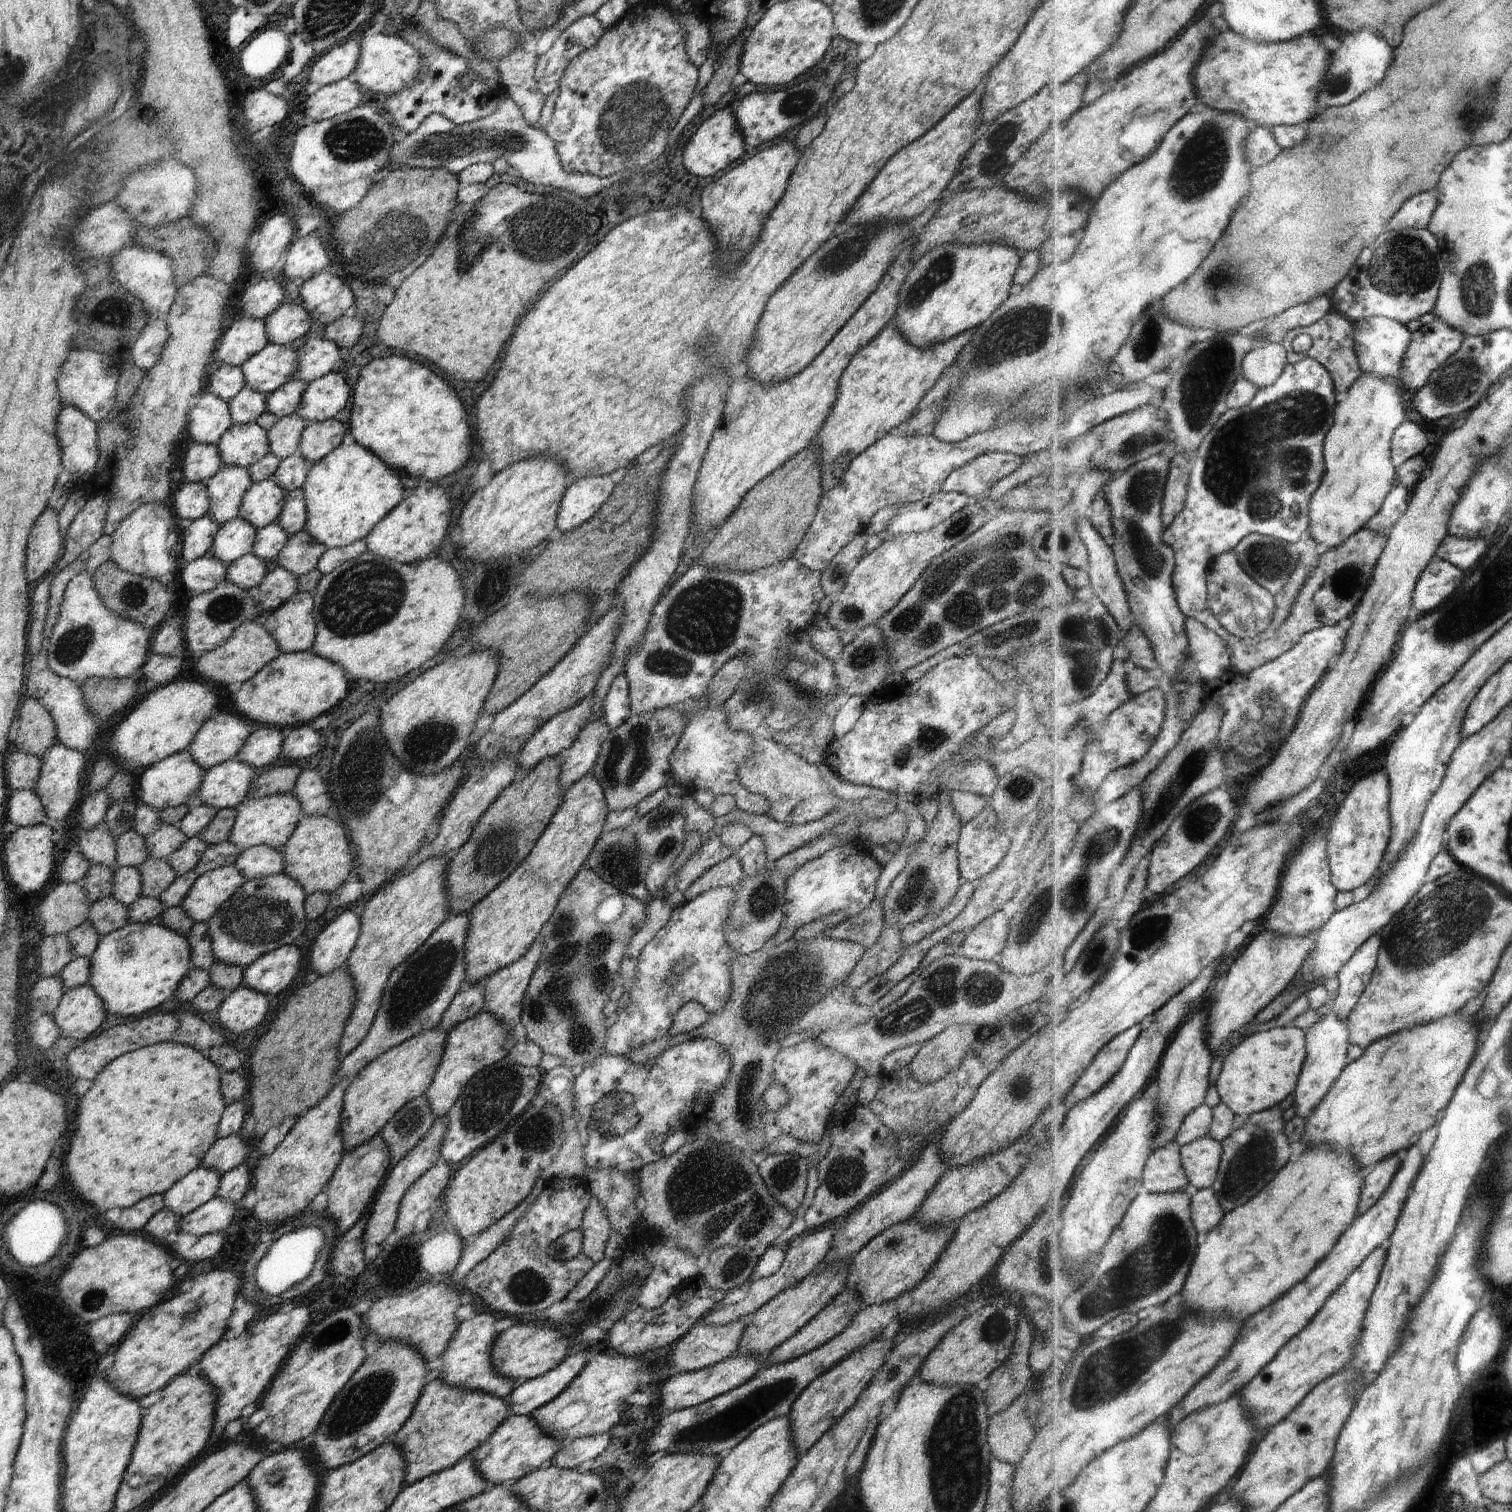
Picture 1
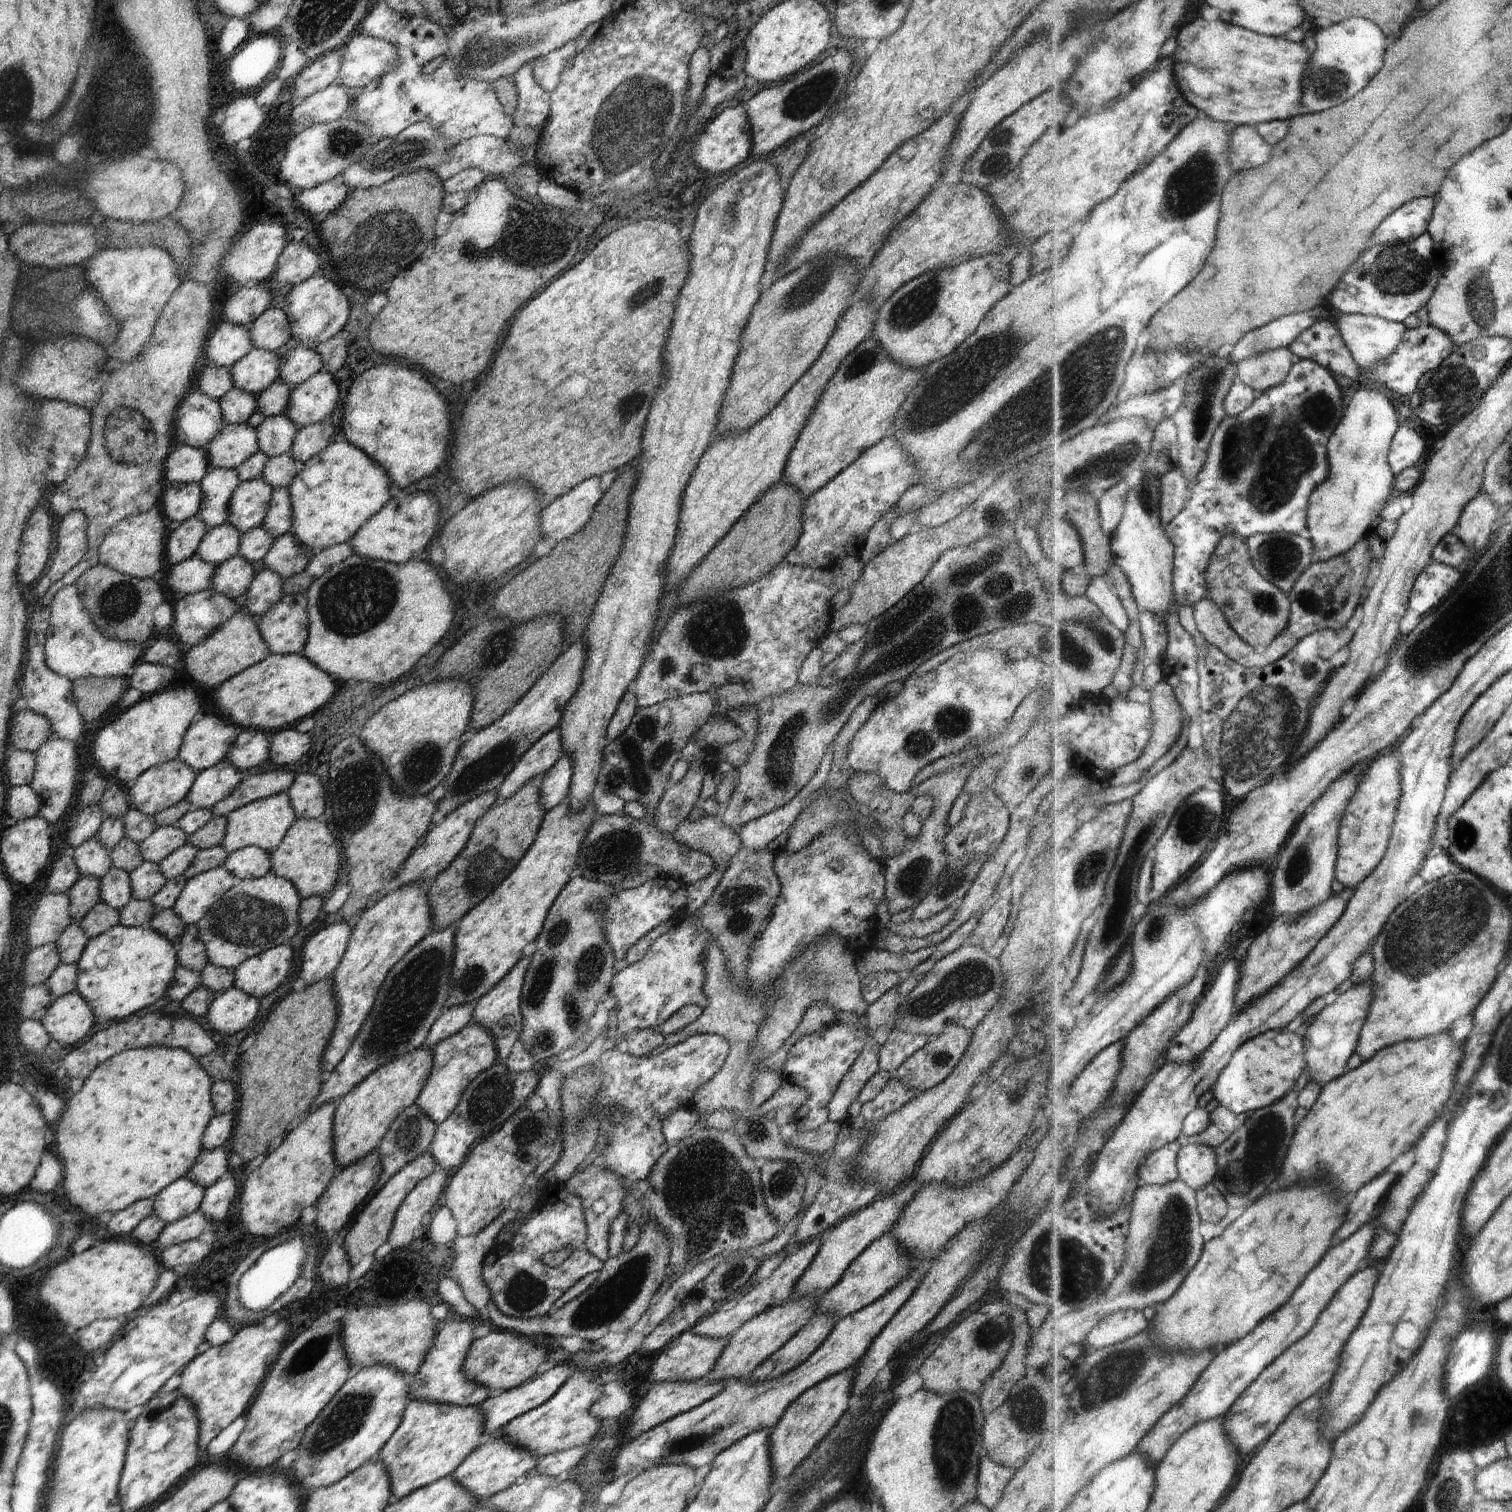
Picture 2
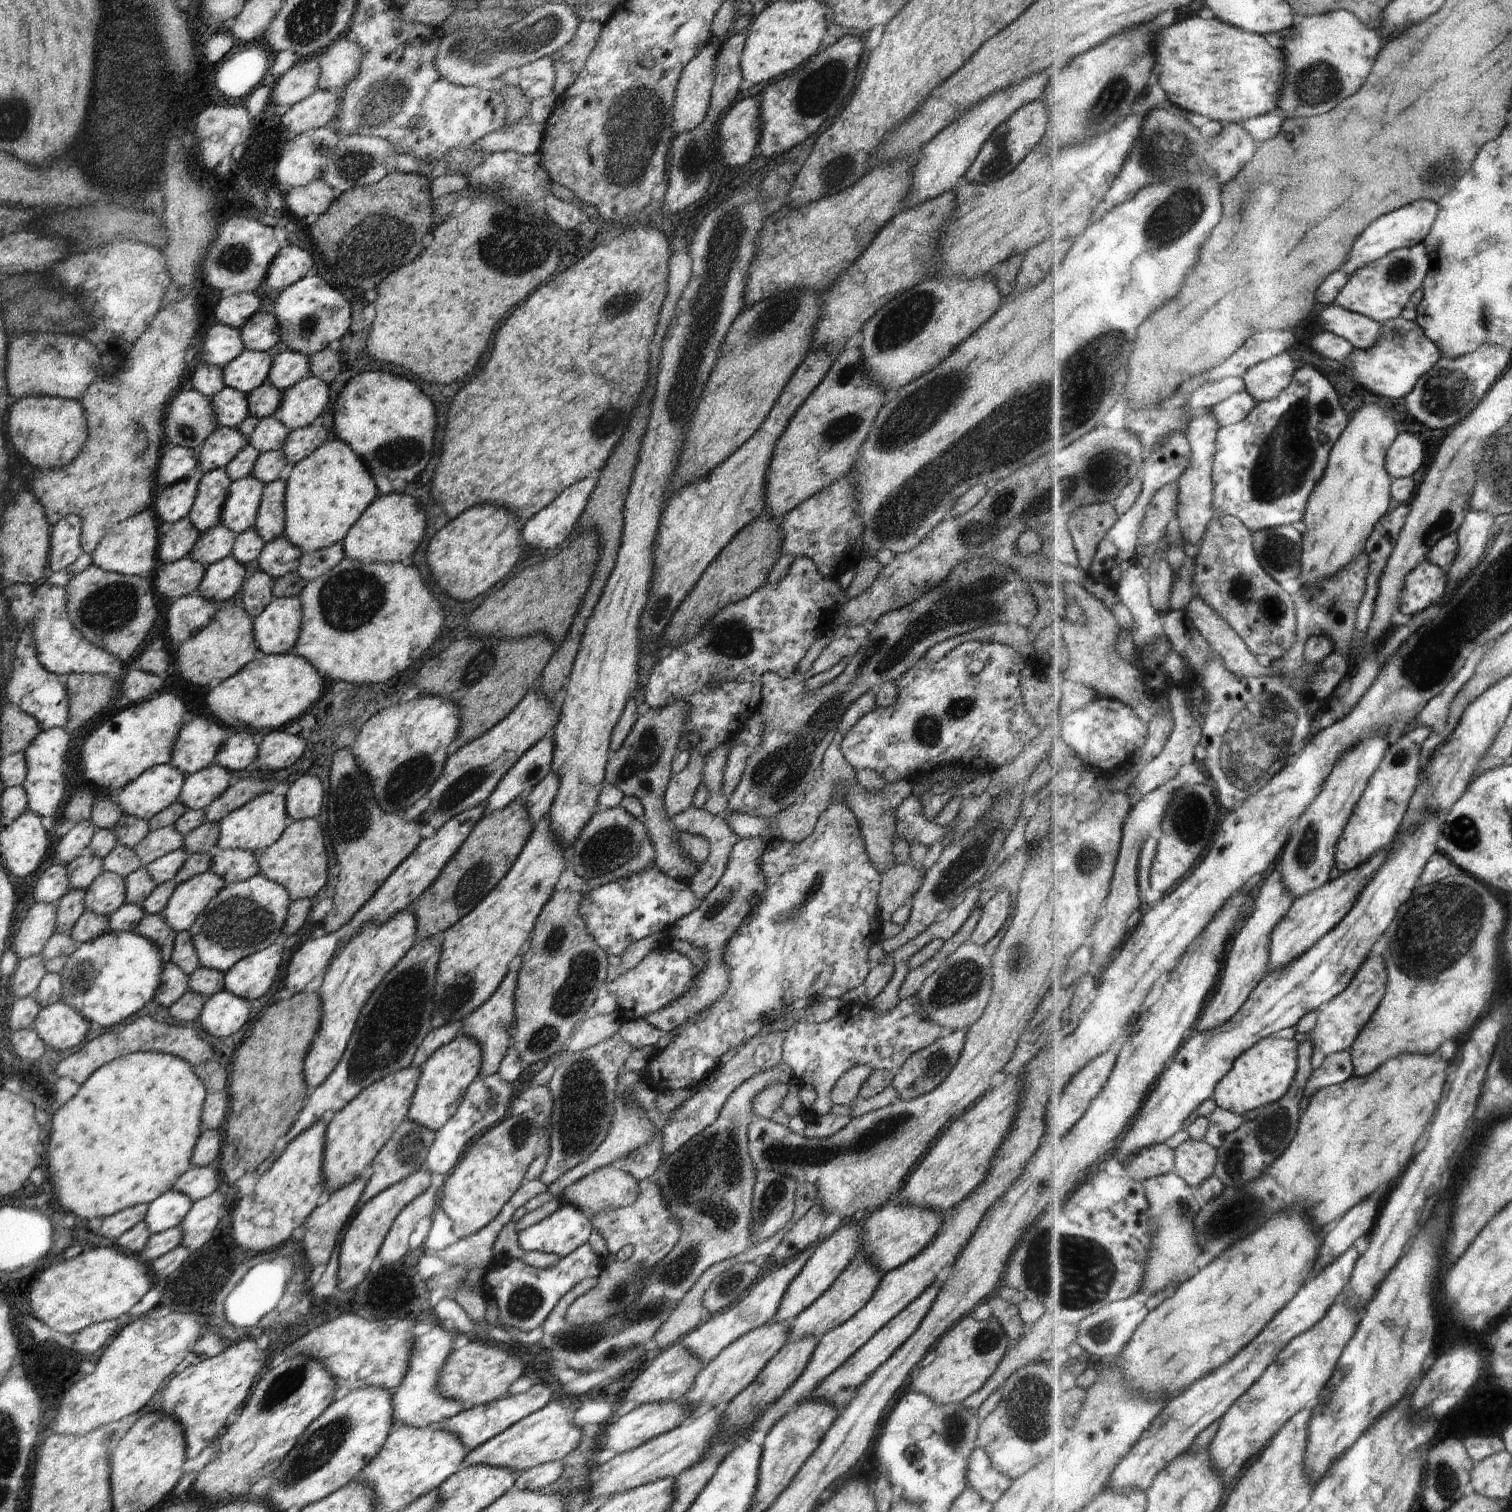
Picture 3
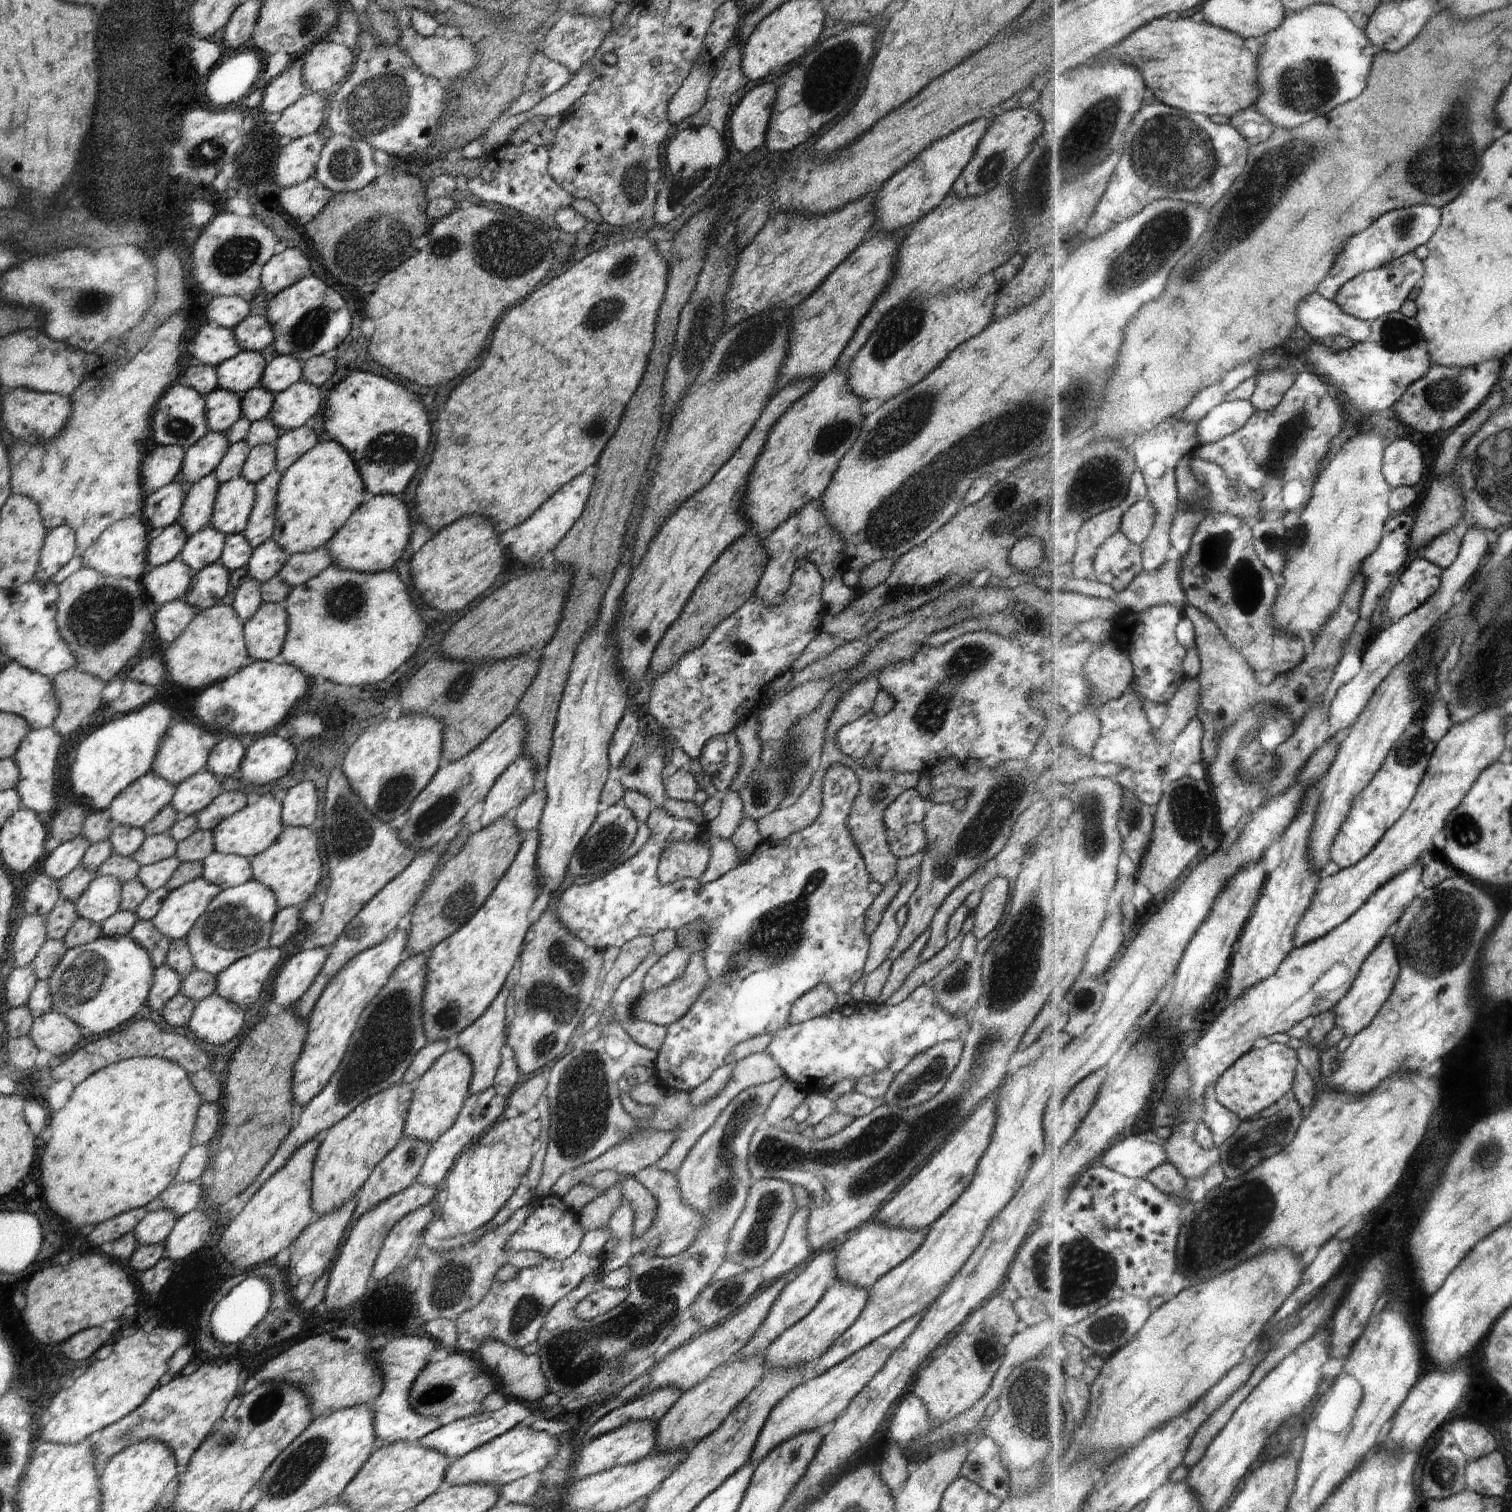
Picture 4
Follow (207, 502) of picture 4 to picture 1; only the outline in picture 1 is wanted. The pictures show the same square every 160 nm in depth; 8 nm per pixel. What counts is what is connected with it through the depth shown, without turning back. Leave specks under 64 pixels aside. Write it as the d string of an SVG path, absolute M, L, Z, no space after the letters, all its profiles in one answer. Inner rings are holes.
M224 465L204 483L210 499L206 515L223 525L239 516L242 497L253 480L247 468Z

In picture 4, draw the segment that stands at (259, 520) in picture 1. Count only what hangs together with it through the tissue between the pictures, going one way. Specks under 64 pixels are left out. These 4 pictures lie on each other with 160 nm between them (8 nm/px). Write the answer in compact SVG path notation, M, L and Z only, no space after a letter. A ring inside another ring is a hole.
M236 477L220 485L216 496L211 527L224 535L242 533L254 508L255 484Z

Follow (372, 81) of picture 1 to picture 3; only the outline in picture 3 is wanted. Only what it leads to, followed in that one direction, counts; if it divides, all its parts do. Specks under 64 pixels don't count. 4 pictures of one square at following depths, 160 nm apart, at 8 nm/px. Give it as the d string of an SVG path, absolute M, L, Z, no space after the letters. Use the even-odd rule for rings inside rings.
M350 36L335 40L328 48L320 51L319 54L314 57L316 64L320 67L317 88L334 92L336 88L346 86L359 73L362 55L363 52L359 44L352 40Z

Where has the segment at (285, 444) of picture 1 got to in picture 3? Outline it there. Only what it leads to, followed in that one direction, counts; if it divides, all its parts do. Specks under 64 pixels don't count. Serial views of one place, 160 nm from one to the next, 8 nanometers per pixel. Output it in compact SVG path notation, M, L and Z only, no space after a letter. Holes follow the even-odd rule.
M262 417L251 433L248 442L261 453L264 451L277 451L284 446L291 430L276 420L276 417Z

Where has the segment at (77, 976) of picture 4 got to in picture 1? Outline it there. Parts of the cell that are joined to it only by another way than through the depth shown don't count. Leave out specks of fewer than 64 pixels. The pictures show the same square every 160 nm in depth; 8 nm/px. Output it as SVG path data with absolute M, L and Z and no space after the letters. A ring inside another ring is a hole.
M159 921L129 923L101 937L90 957L89 985L104 1001L104 1008L116 1016L138 1016L174 996L180 980L194 968L186 937L166 928Z

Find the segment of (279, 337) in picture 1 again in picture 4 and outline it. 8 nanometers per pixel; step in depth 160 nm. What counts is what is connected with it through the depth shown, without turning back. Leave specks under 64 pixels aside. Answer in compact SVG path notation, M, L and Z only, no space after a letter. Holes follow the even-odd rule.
M249 315L233 329L233 332L242 351L263 352L274 342L271 325L265 316Z

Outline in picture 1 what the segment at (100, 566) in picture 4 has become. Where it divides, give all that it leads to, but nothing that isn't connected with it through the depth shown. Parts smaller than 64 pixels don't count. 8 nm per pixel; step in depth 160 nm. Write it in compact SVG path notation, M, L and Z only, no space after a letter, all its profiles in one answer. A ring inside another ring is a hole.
M169 503L139 506L121 520L118 528L111 534L110 560L130 574L159 580L167 586L176 583L178 570L183 562L181 530L176 524L178 519Z

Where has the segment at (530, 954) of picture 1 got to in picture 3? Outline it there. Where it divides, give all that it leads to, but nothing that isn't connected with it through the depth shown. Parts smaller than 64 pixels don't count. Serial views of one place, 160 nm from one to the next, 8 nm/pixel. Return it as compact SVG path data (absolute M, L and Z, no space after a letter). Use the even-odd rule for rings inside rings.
M516 958L508 965L508 972L500 986L496 989L496 992L481 1007L472 1011L462 1021L460 1034L474 1039L476 1044L479 1044L482 1053L482 1062L477 1078L496 1074L502 1059L506 1056L506 1050L513 1043L512 1037L508 1034L508 1029L514 1024L512 1020L515 1018L514 991L516 990L516 981L520 967L520 958Z

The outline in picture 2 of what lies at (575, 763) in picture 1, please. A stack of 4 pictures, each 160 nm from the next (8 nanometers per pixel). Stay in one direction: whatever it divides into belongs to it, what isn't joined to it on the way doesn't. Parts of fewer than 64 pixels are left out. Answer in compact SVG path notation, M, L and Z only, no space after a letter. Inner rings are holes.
M564 753L542 776L539 803L546 812L566 801L573 770L571 757Z

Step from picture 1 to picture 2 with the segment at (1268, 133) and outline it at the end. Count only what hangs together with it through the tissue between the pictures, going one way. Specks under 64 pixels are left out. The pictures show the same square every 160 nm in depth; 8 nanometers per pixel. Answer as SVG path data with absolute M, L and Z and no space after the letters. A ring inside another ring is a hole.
M1239 125L1231 134L1231 163L1236 172L1268 164L1272 146L1257 127Z

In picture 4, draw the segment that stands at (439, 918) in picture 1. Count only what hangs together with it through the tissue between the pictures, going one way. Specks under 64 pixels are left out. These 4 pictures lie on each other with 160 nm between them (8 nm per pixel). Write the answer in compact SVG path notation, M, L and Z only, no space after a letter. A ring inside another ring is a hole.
M396 928L384 942L348 960L348 963L344 964L340 972L332 976L324 988L312 1010L308 1021L308 1034L293 1071L293 1100L303 1108L312 1098L322 1092L324 1086L340 1067L344 1054L347 1054L348 1044L350 1044L360 1014L370 1004L372 998L378 996L378 992L390 980L392 972L403 962L406 956L406 944L408 944L406 930Z

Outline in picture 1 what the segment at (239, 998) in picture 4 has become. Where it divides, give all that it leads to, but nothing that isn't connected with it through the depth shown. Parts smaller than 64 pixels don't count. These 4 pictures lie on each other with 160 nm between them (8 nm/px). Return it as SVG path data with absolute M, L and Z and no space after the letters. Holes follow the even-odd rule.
M294 944L268 952L244 969L242 985L262 994L280 994L300 974L302 951Z

